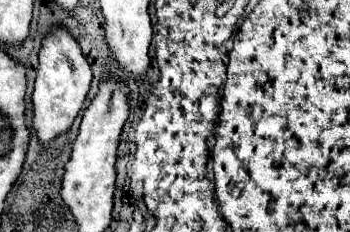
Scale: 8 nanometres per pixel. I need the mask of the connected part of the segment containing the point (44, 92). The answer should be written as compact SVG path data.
M52 25L38 53L38 75L34 83L34 131L40 141L50 141L66 133L82 109L92 81L90 65L80 51L78 41L68 33L64 25Z

